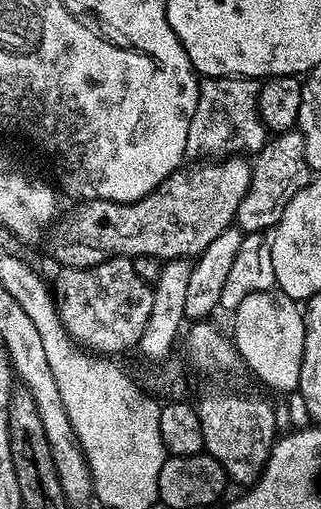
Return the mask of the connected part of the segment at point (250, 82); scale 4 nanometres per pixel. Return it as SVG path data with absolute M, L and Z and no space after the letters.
M204 77L200 81L198 103L186 135L185 158L227 159L259 153L266 140L256 102L260 86L261 82L255 77Z

